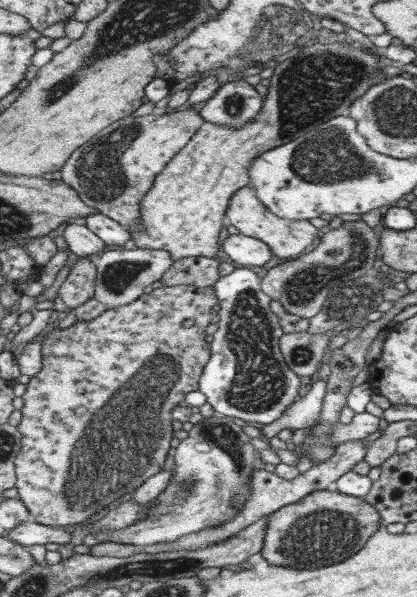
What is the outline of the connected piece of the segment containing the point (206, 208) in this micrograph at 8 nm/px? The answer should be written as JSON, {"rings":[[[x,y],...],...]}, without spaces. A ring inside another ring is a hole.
{"rings":[[[351,39],[347,43],[335,41],[326,45],[313,42],[310,46],[290,50],[273,68],[274,74],[269,79],[268,93],[262,97],[263,106],[252,120],[239,128],[210,122],[202,123],[188,139],[186,146],[165,164],[141,198],[139,222],[143,226],[143,231],[129,232],[128,247],[165,250],[174,261],[186,257],[214,258],[218,251],[218,234],[224,223],[221,220],[225,216],[229,198],[234,191],[249,184],[250,163],[262,153],[302,136],[331,118],[348,116],[355,98],[363,95],[368,87],[388,78],[380,73],[380,68],[376,55],[368,53]]]}

